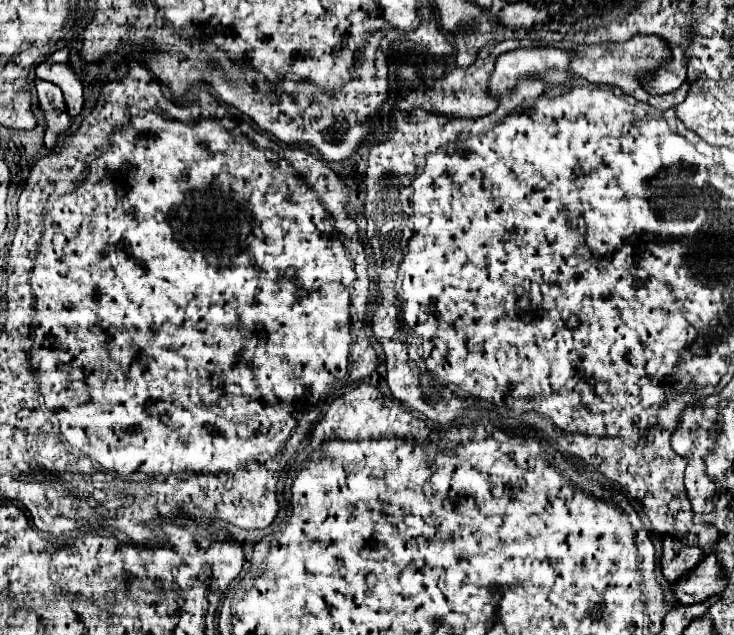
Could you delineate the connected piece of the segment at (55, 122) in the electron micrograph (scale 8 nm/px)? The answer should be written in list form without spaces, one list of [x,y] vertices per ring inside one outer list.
[[[40,78],[34,80],[34,86],[38,92],[38,108],[44,112],[44,118],[46,118],[44,144],[46,144],[46,148],[54,148],[56,136],[70,128],[72,118],[68,118],[64,96],[58,86],[44,82]]]

